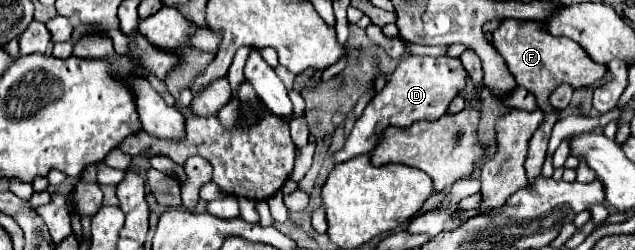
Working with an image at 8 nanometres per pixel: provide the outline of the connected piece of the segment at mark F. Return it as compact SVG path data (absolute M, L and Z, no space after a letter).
M505 19L501 23L501 27L493 31L493 45L499 51L499 55L505 59L505 63L507 63L509 71L513 73L517 85L521 85L529 93L533 93L535 99L537 99L537 107L545 113L543 123L537 127L537 131L533 133L533 137L529 141L529 151L527 151L527 161L525 161L527 177L529 177L529 181L533 181L541 173L541 165L545 161L551 129L559 119L558 110L549 105L549 95L553 93L553 89L557 89L563 83L571 85L575 91L591 87L599 79L605 77L607 67L597 65L585 53L585 49L581 49L581 45L577 45L569 37L553 37L553 35L549 35L539 21Z

